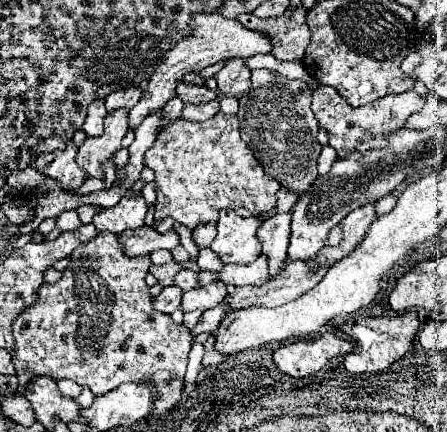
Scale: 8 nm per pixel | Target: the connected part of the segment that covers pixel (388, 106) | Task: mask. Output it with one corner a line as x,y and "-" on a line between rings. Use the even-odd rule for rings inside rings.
320,84
312,92
312,112
314,112
316,120
320,122
320,126
328,132
330,146
338,152
340,158
346,158
348,154
354,154
354,152
384,148
384,144
388,144
388,134
400,130
404,126
406,118
412,112
422,110
422,106
424,106
424,98
416,96
414,92
390,94
390,96
384,96
382,100
378,100
374,104
366,104
362,108
350,108
350,104
346,104
346,100
342,100
342,96
338,96
338,92
330,86

